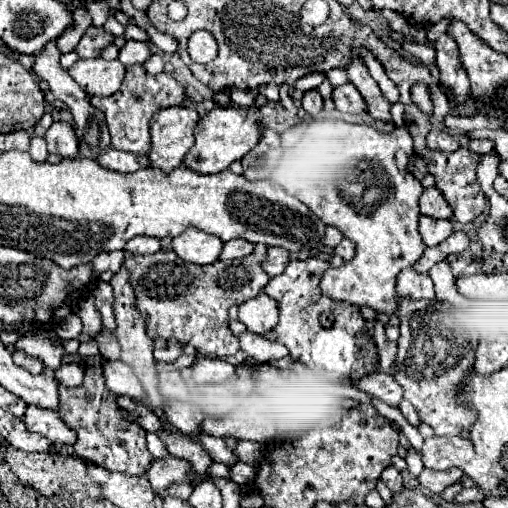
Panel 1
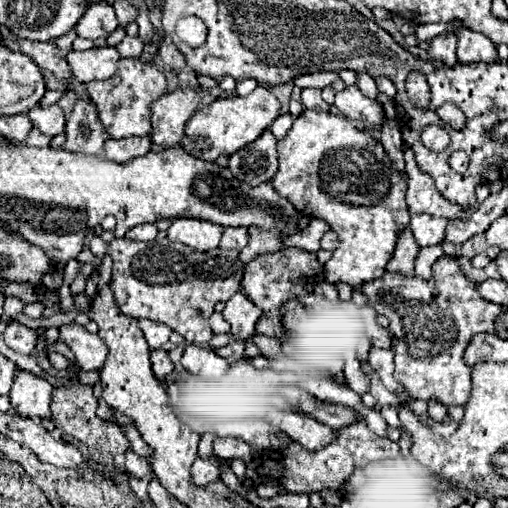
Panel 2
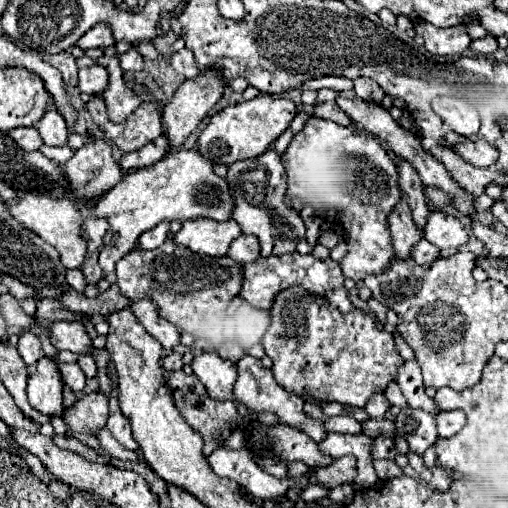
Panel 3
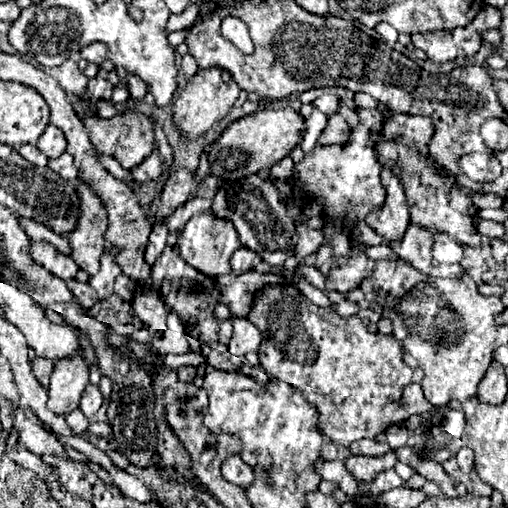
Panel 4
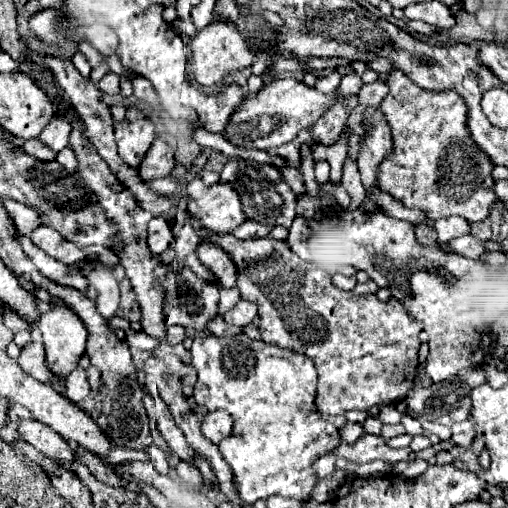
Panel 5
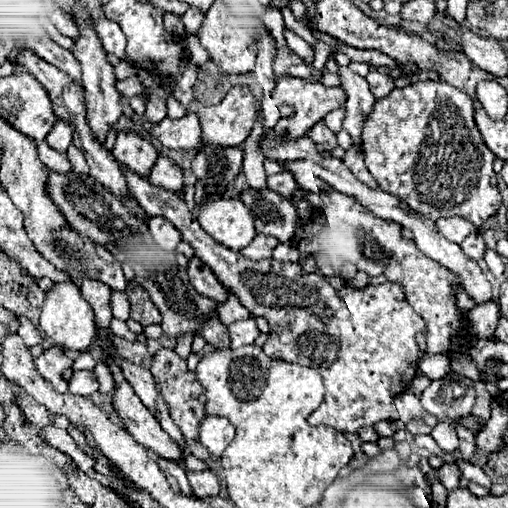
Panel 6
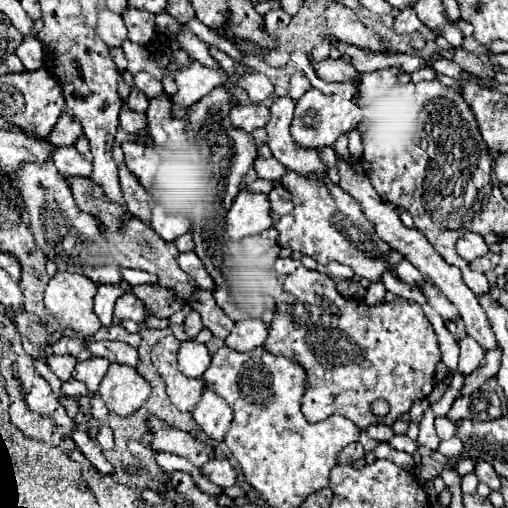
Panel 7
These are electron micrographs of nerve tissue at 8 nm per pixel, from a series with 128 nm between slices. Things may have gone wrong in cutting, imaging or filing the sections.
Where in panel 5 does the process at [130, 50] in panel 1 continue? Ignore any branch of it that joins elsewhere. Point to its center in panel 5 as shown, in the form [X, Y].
[144, 91]

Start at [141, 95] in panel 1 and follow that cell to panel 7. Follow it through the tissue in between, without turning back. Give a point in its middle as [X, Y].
[143, 159]

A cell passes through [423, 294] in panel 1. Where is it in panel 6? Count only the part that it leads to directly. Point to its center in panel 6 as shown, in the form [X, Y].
[360, 100]

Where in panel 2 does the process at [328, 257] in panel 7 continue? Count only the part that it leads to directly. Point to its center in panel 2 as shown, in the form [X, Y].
[432, 322]

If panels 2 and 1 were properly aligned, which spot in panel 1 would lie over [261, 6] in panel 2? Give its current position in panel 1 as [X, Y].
[263, 13]

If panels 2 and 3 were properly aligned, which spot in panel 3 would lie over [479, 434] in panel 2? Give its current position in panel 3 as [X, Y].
[494, 435]

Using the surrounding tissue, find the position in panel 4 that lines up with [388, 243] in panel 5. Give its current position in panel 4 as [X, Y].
[386, 267]

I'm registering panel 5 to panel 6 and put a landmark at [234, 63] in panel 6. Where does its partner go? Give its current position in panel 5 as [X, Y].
[229, 43]

